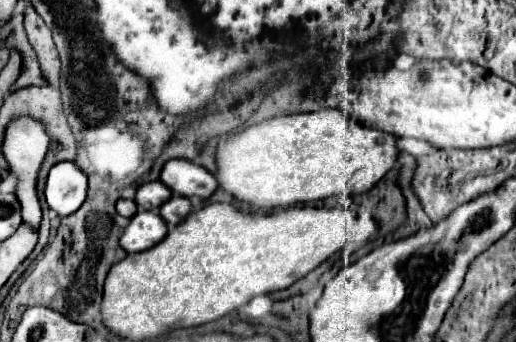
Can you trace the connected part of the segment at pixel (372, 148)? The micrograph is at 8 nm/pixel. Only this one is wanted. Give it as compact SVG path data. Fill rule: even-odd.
M321 108L309 114L291 114L277 116L265 122L253 124L233 136L227 136L217 144L217 178L219 186L233 198L251 204L257 210L287 208L297 202L315 202L329 196L343 194L363 194L379 182L397 160L397 138L379 130L369 130L359 126L353 120L347 120L345 114L337 108Z

